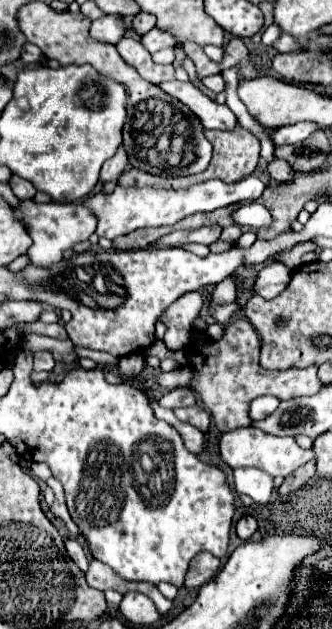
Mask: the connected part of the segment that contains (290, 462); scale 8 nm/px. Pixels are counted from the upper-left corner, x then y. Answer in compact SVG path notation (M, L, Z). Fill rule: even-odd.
M242 427L242 429L234 429L234 431L228 431L222 435L220 439L220 453L222 453L222 459L232 467L256 467L256 469L262 469L274 477L286 477L290 475L294 469L302 467L304 463L308 463L312 457L314 457L314 451L308 449L304 451L296 441L294 437L274 437L274 435L268 435L268 433L262 433L260 429L254 429L254 427Z

